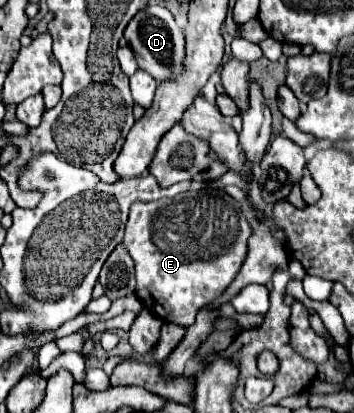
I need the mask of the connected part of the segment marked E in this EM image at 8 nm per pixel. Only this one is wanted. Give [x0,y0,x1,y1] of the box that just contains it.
[124,191,250,327]

